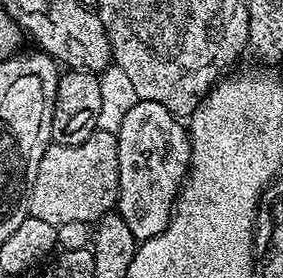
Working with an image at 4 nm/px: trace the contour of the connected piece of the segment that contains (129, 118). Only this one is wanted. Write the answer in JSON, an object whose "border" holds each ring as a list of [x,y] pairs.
{"border":[[[138,100],[125,116],[123,116],[119,128],[116,132],[117,136],[117,159],[119,160],[119,188],[117,189],[117,204],[115,212],[123,220],[123,224],[127,224],[127,228],[131,228],[131,236],[137,238],[138,243],[151,240],[155,236],[159,236],[167,228],[167,224],[173,215],[173,207],[177,205],[177,195],[181,193],[181,185],[185,182],[185,177],[189,175],[189,153],[193,147],[193,143],[189,141],[189,132],[186,123],[180,117],[171,112],[167,112],[167,108],[163,108],[163,104],[155,104],[154,102],[143,102]]]}

